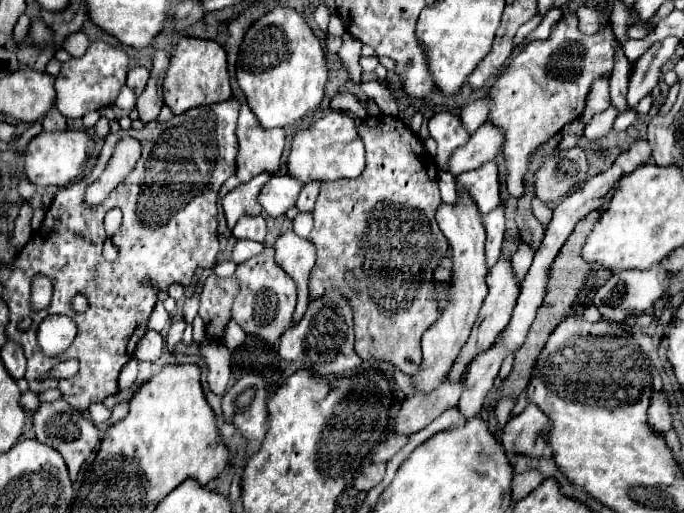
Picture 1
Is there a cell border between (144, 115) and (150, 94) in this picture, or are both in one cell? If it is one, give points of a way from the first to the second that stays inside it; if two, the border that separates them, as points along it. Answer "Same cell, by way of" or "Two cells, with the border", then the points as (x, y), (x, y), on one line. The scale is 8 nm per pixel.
Same cell, by way of (148, 105)

